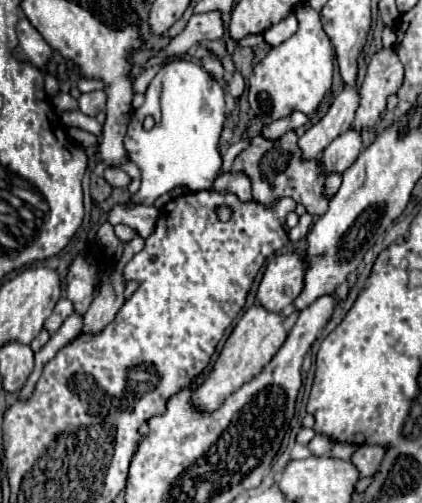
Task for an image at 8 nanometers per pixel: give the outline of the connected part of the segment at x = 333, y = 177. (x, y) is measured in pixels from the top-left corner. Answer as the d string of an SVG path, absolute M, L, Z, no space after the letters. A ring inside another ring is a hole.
M329 174L329 176L325 178L323 196L325 196L325 198L331 198L331 196L339 190L339 186L341 186L341 174Z

